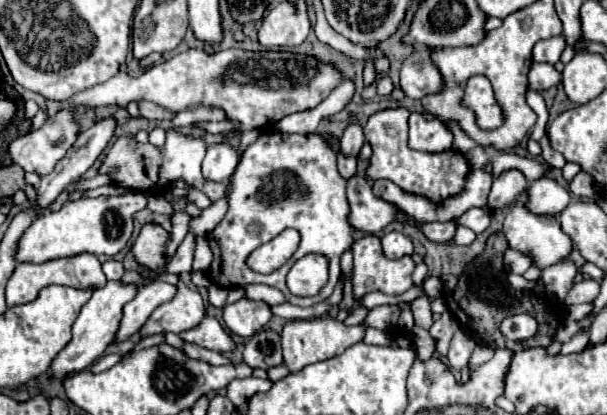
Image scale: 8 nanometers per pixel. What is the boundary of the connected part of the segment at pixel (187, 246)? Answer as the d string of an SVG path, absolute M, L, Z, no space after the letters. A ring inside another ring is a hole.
M187 233L187 237L183 239L183 243L177 249L177 255L173 259L167 259L169 273L175 273L175 275L189 273L191 265L193 265L193 253L195 253L195 235Z

